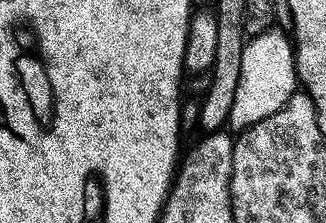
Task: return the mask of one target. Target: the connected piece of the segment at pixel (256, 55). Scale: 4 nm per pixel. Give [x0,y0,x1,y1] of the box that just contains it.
[226,26,297,130]

